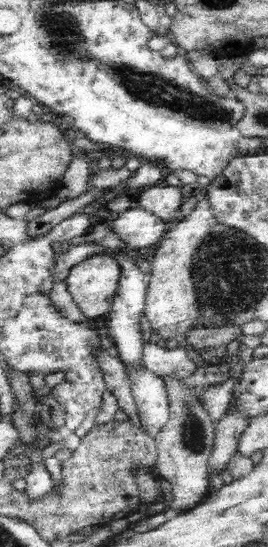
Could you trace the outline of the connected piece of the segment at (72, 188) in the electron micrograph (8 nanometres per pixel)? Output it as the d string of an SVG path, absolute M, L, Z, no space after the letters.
M86 157L74 158L61 179L60 188L55 197L59 197L63 202L69 202L84 195L90 188L90 172L89 159Z

